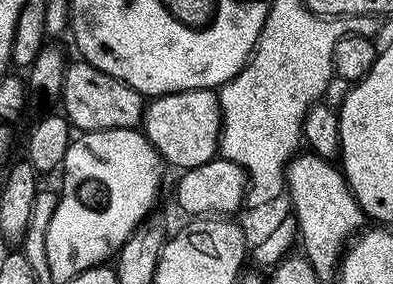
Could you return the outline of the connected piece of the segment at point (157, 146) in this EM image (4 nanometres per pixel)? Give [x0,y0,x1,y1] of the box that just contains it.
[141,90,223,172]

